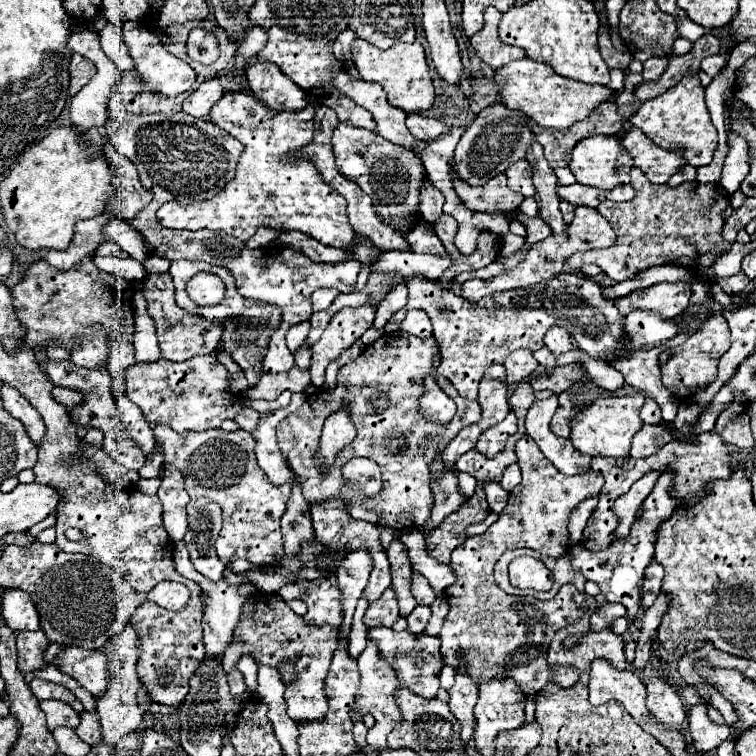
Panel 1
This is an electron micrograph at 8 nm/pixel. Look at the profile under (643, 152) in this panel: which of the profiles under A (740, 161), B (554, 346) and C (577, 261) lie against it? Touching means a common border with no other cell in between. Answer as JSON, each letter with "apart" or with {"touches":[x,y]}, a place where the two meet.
{"A":"apart","B":"apart","C":{"touches":[648,178]}}

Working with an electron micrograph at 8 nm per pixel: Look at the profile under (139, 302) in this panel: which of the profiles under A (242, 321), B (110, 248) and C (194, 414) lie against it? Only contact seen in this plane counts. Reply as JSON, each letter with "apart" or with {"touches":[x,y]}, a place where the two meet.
{"A":"apart","B":"apart","C":{"touches":[148,362]}}

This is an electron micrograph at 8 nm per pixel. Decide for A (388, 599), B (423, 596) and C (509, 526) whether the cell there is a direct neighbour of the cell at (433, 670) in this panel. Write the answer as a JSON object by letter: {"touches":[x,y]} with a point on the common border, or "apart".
{"A":{"touches":[380,625]},"B":"apart","C":{"touches":[440,649]}}

